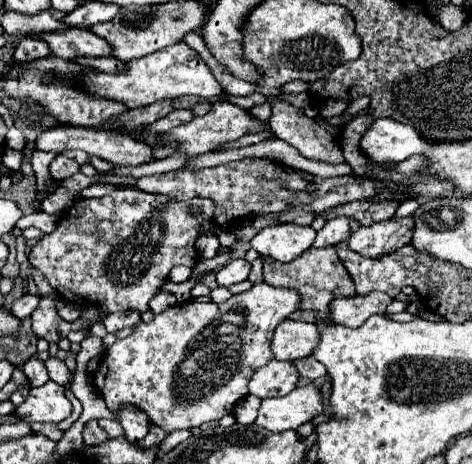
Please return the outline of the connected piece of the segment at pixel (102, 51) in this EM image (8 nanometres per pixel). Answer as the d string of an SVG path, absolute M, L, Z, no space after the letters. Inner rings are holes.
M68 28L68 30L58 30L58 32L48 32L40 34L36 38L42 38L48 42L50 50L54 56L74 60L74 58L110 58L112 56L112 46L92 34L86 28Z

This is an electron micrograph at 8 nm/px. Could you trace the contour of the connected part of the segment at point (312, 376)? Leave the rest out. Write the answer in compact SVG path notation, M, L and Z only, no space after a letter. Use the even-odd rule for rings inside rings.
M306 356L302 360L296 360L294 364L296 364L300 376L306 378L306 380L310 380L310 382L318 382L318 380L322 380L326 376L324 366L320 362L316 362L312 356Z

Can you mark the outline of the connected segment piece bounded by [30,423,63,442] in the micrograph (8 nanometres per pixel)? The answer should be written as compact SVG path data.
M31 423L30 426L33 431L43 434L55 442L60 440L60 438L63 436L63 432L60 431L55 424Z

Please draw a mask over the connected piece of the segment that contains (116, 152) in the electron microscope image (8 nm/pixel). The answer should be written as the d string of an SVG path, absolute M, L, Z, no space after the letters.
M52 126L48 130L42 130L42 136L36 140L36 148L44 152L64 152L70 148L84 150L86 154L94 154L114 166L142 166L154 160L152 148L144 142L136 142L134 138L128 138L128 134L120 130L92 130L92 128L82 128L82 126Z

